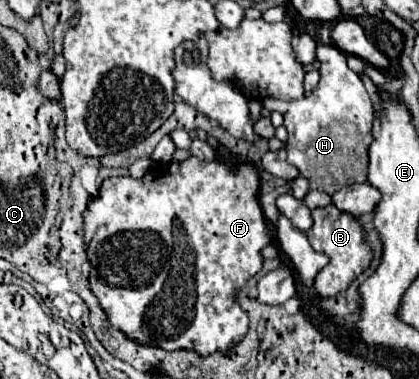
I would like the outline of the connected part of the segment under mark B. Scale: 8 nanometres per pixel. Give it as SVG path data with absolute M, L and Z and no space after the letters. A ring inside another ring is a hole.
M335 206L315 208L311 216L313 216L313 226L307 232L307 238L315 252L325 252L325 256L329 256L329 264L315 278L315 290L323 298L337 296L339 292L345 292L347 286L369 266L373 252L365 244L363 228L355 216L339 212Z

